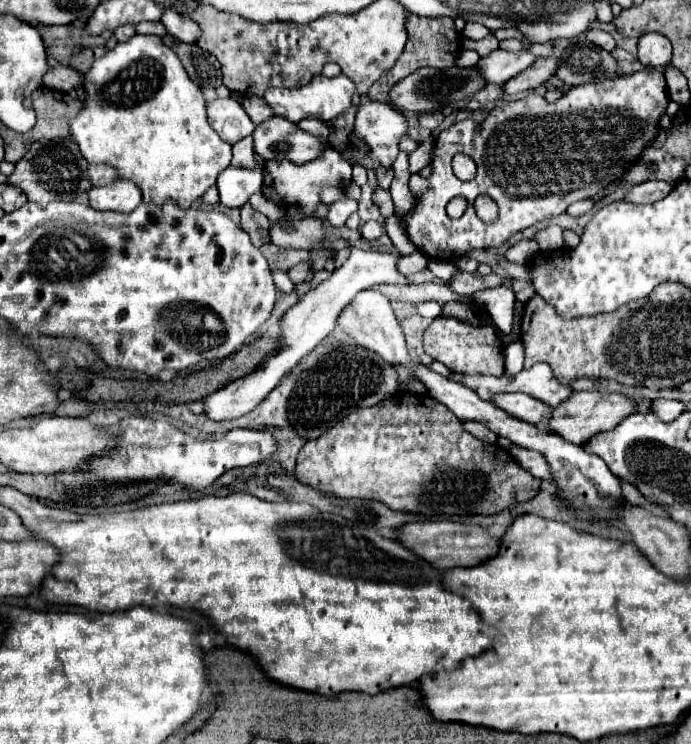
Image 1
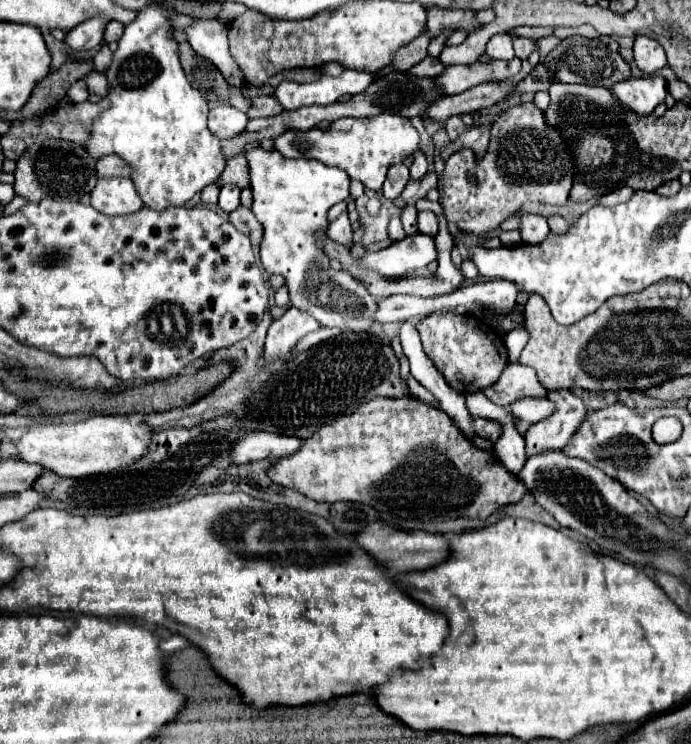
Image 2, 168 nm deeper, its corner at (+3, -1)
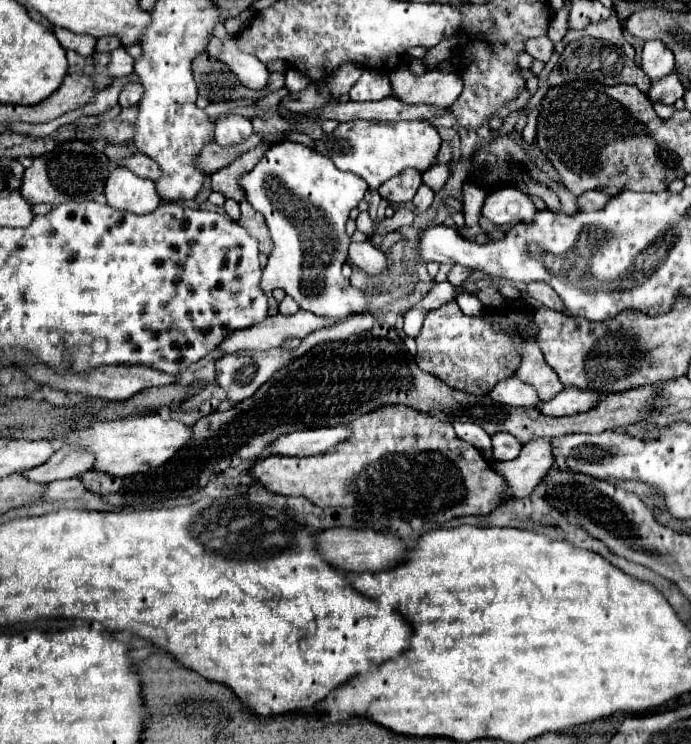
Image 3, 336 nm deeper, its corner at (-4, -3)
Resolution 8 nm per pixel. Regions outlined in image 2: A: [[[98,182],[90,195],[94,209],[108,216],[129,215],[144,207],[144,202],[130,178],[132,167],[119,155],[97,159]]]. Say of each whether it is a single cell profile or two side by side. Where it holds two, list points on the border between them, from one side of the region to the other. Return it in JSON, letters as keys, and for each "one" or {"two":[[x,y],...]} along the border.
{"A":{"two":[[129,176],[121,175],[99,178]]}}

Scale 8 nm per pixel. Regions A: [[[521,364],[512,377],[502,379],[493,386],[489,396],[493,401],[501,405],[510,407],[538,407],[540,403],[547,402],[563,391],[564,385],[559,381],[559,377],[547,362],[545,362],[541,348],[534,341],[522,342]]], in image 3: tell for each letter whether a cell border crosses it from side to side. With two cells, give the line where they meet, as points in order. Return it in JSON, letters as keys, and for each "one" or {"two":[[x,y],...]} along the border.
{"A":{"two":[[514,374],[532,386],[541,402]]}}

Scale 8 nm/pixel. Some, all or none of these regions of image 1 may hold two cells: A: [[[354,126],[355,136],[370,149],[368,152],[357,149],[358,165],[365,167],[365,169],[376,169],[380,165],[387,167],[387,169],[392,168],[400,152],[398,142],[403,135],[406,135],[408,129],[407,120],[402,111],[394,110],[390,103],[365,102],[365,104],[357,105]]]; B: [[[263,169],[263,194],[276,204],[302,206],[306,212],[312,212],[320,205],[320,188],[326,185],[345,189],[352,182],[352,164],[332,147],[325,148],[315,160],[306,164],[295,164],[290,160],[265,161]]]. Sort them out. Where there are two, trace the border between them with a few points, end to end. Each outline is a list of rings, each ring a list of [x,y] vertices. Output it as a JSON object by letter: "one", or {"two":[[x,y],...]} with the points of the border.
{"A":"one","B":"one"}

